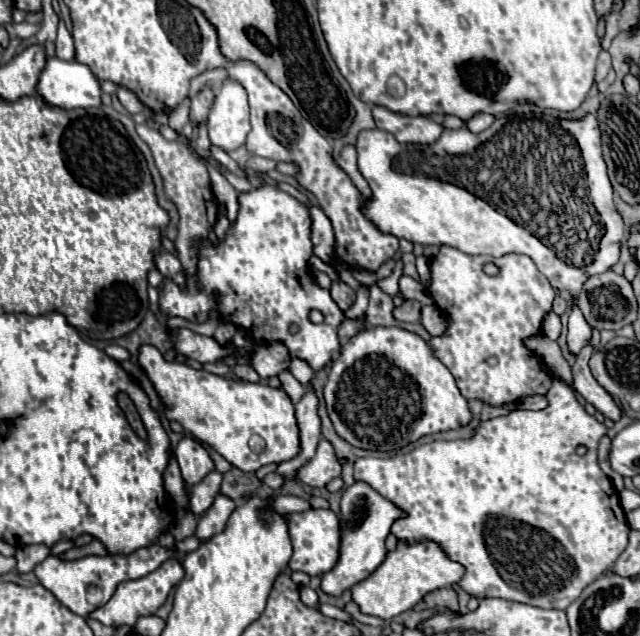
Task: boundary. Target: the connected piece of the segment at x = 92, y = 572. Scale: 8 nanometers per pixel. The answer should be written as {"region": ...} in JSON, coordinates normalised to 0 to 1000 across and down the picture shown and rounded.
{"region":[[[300,841],[300,844],[291,844],[288,851],[275,851],[269,863],[250,860],[247,854],[241,854],[241,860],[222,860],[222,866],[209,866],[209,873],[163,873],[163,876],[138,873],[138,876],[128,876],[119,882],[100,882],[88,873],[75,873],[66,885],[56,888],[53,901],[56,901],[59,914],[75,929],[81,929],[94,948],[100,948],[109,961],[134,970],[141,961],[158,954],[175,939],[184,917],[225,907],[225,904],[238,901],[241,895],[247,895],[250,885],[256,885],[259,879],[278,876],[278,873],[272,873],[272,866],[284,866],[284,873],[291,873],[291,869],[303,866],[309,857],[313,857],[313,851]]]}

